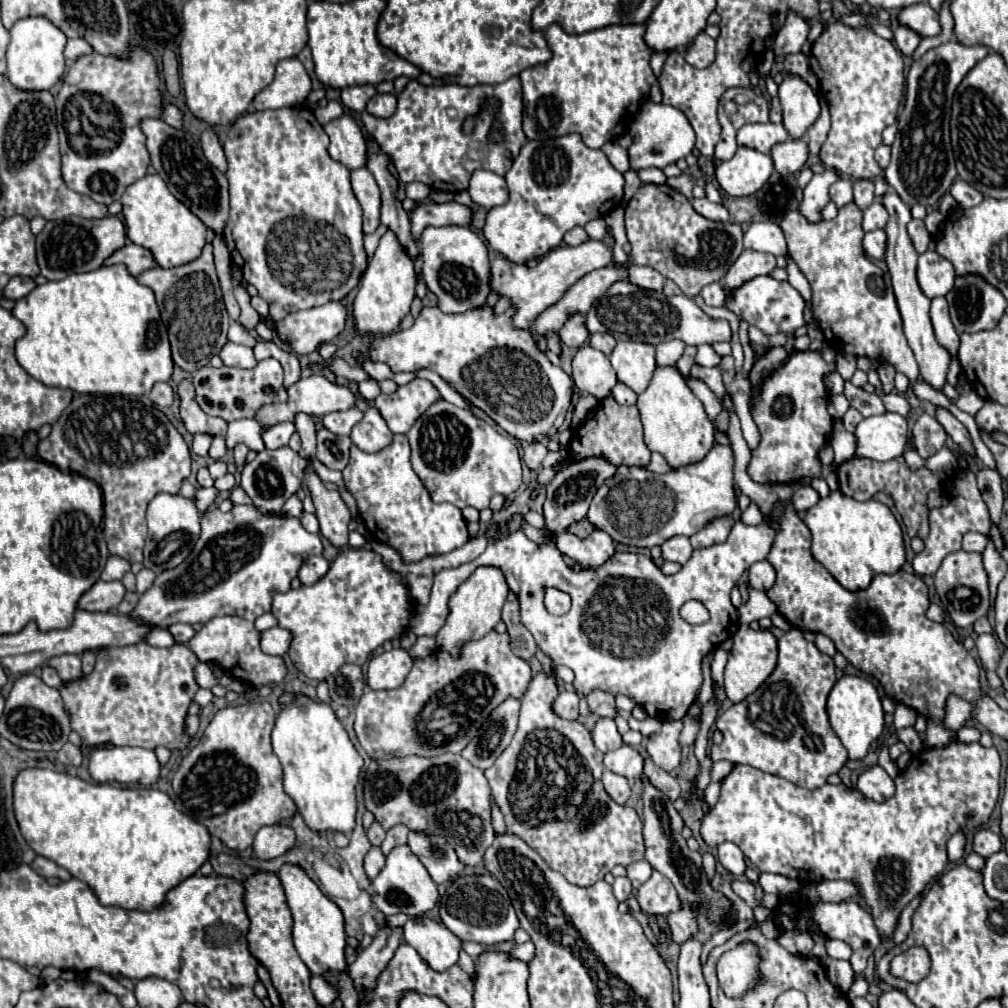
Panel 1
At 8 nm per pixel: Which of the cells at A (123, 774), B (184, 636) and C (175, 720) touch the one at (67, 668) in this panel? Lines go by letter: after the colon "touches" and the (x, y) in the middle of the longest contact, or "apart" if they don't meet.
A: apart
B: apart
C: touches (72, 679)

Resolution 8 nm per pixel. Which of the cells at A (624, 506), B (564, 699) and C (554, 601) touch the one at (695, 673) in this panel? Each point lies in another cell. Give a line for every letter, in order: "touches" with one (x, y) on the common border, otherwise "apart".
A: touches (634, 550)
B: touches (576, 691)
C: touches (562, 592)

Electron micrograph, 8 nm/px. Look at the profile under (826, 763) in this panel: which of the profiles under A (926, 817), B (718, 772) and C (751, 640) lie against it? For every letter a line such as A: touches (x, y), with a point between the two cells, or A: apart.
A: touches (780, 777)
B: touches (724, 759)
C: touches (767, 676)

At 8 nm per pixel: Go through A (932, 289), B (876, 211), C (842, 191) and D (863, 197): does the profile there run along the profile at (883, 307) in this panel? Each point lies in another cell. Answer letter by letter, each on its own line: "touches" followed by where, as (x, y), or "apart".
A: apart
B: touches (861, 222)
C: touches (845, 204)
D: touches (857, 205)

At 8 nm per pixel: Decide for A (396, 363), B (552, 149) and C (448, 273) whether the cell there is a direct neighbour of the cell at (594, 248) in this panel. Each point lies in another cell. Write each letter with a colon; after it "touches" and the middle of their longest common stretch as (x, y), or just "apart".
A: touches (516, 325)
B: touches (508, 257)
C: touches (490, 271)

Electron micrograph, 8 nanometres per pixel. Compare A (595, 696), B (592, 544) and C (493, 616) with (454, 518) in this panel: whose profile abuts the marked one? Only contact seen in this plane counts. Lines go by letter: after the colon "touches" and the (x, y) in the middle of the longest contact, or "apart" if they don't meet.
A: apart
B: apart
C: apart

